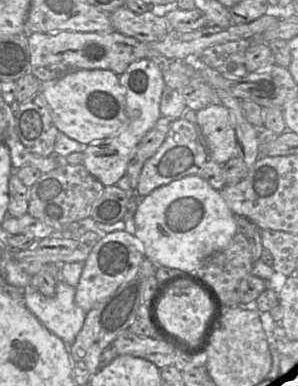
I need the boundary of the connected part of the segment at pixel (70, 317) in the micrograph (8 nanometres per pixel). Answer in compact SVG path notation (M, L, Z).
M57 278L57 284L56 284L56 292L52 297L46 297L43 294L41 294L39 291L35 291L30 294L26 294L25 289L25 295L23 298L23 302L25 306L28 308L28 310L53 334L61 338L64 343L70 347L72 343L74 342L76 336L80 332L80 330L83 327L86 314L81 307L79 307L75 302L75 291L76 288L73 286L70 286L66 282L64 282L61 278Z

